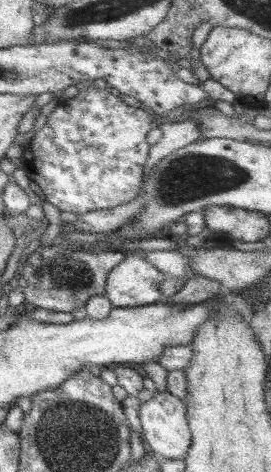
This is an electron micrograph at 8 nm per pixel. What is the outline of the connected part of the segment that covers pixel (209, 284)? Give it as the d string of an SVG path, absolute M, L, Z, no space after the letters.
M198 275L189 277L178 293L169 298L156 299L155 304L176 304L176 306L190 306L190 304L204 303L221 290L220 284Z

